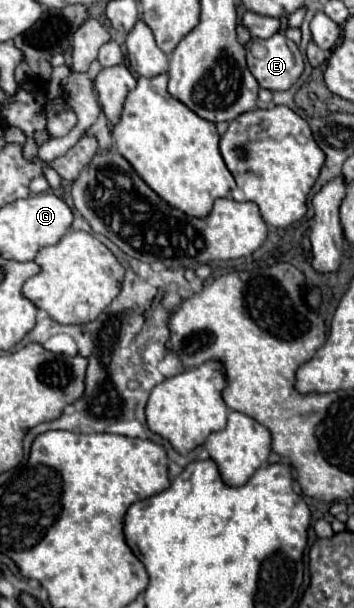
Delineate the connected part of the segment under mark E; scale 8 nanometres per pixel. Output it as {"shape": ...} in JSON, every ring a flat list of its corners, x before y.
{"shape":[[282,33,270,39,250,39,250,43,246,43,246,59,258,85,270,91,290,89,304,71,298,45]]}

